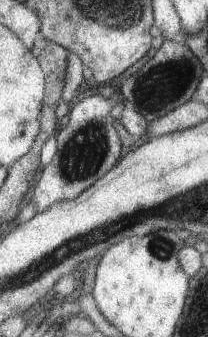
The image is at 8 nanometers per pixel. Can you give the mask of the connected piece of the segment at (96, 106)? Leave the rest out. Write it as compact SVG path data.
M93 95L79 101L67 114L69 123L58 131L55 138L58 149L52 161L38 175L37 183L33 185L27 202L36 206L36 214L41 214L57 203L79 198L89 187L98 183L125 155L117 129L113 127L116 121L111 118L113 104L121 105L109 97Z

